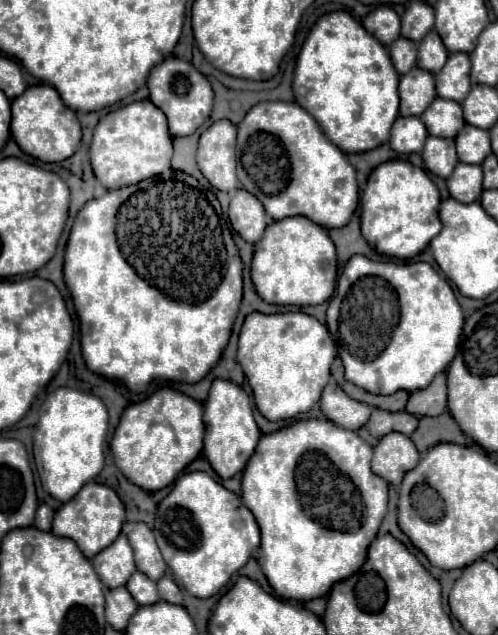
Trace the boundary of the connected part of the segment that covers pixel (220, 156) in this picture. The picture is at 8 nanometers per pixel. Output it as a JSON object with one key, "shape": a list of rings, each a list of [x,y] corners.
{"shape":[[[217,120],[199,138],[197,166],[211,186],[223,192],[233,192],[239,186],[235,172],[235,134],[237,128],[233,122]]]}

